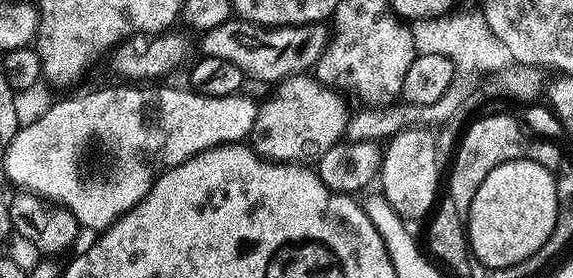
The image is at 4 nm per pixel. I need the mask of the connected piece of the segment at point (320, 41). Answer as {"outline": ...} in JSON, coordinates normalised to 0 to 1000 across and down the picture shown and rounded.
{"outline":[[[407,61],[393,76],[393,90],[379,90],[379,104],[353,115],[346,194],[407,219],[433,288],[454,284],[468,306],[482,306],[508,270],[541,259],[571,169],[572,137],[569,79],[527,83],[522,97],[454,97],[450,83]]]}

